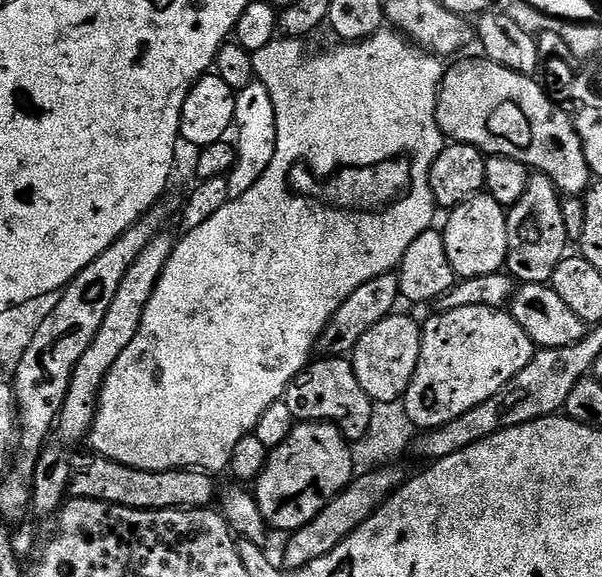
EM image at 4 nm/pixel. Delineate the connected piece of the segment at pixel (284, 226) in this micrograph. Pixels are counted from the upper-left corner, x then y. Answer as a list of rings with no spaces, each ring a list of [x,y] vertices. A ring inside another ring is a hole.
[[[393,28],[377,30],[372,37],[365,38],[362,42],[335,45],[335,50],[326,50],[323,54],[306,54],[306,50],[302,46],[305,45],[299,39],[279,36],[273,38],[268,44],[264,44],[264,48],[253,51],[252,68],[254,69],[255,79],[262,82],[265,88],[268,88],[268,93],[272,96],[272,105],[275,108],[276,154],[269,164],[268,170],[260,176],[260,180],[257,180],[256,184],[253,184],[248,192],[244,193],[244,196],[230,200],[228,204],[224,204],[224,208],[220,208],[220,212],[216,212],[216,216],[211,216],[210,219],[204,220],[204,224],[200,224],[200,228],[185,231],[181,235],[183,238],[179,237],[175,241],[172,256],[168,260],[168,264],[164,264],[164,272],[152,292],[152,300],[148,300],[148,308],[144,308],[144,320],[140,320],[140,332],[136,332],[136,336],[132,336],[132,344],[128,344],[128,348],[124,348],[124,352],[120,352],[120,360],[116,360],[116,364],[112,364],[112,368],[104,380],[102,391],[98,397],[98,409],[94,411],[94,426],[88,435],[88,442],[91,442],[94,445],[91,447],[97,453],[105,456],[105,458],[111,458],[120,464],[131,466],[137,470],[185,470],[187,468],[197,468],[207,472],[215,472],[214,470],[222,469],[225,471],[232,460],[236,444],[240,443],[240,440],[244,437],[255,433],[257,424],[260,422],[264,412],[267,412],[272,404],[285,399],[286,390],[290,387],[291,382],[306,369],[312,355],[315,353],[318,338],[329,324],[330,317],[340,308],[343,300],[348,296],[352,296],[352,292],[356,292],[356,288],[360,288],[360,284],[368,284],[368,280],[372,280],[376,276],[391,273],[401,263],[404,252],[408,252],[408,244],[412,244],[412,240],[416,240],[416,236],[420,236],[425,230],[429,230],[435,225],[434,210],[436,211],[436,203],[430,187],[430,169],[436,160],[436,156],[440,156],[444,145],[444,135],[437,124],[438,94],[444,73],[443,64],[441,66],[438,63],[441,61],[435,55],[427,54],[426,51],[415,46],[405,34]]]

